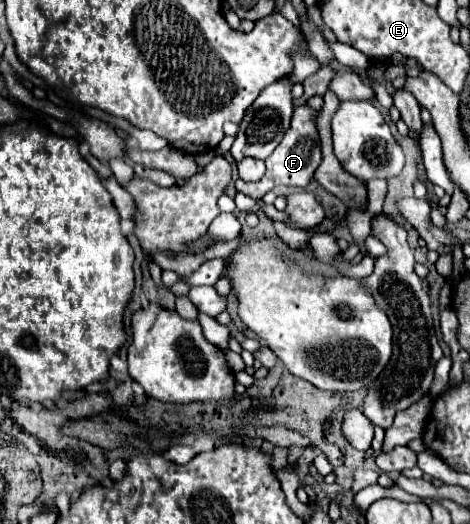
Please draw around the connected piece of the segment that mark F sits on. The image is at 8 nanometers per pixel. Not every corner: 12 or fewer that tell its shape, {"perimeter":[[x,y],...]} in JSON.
{"perimeter":[[300,105],[266,159],[258,183],[237,191],[262,199],[276,185],[306,187],[322,161],[316,111]]}

